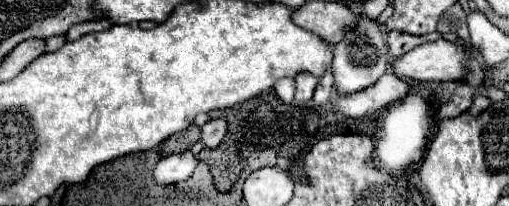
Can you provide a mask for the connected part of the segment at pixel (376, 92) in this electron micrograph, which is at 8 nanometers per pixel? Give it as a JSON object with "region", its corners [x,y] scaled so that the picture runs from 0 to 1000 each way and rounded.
{"region":[[[758,354],[747,374],[747,393],[739,393],[735,413],[727,413],[723,432],[707,442],[707,451],[692,451],[680,471],[656,471],[652,510],[664,549],[680,558],[680,568],[715,568],[723,549],[758,529],[762,510],[774,510],[778,490],[790,490],[802,461],[806,413],[790,383],[782,383],[770,354]]]}

